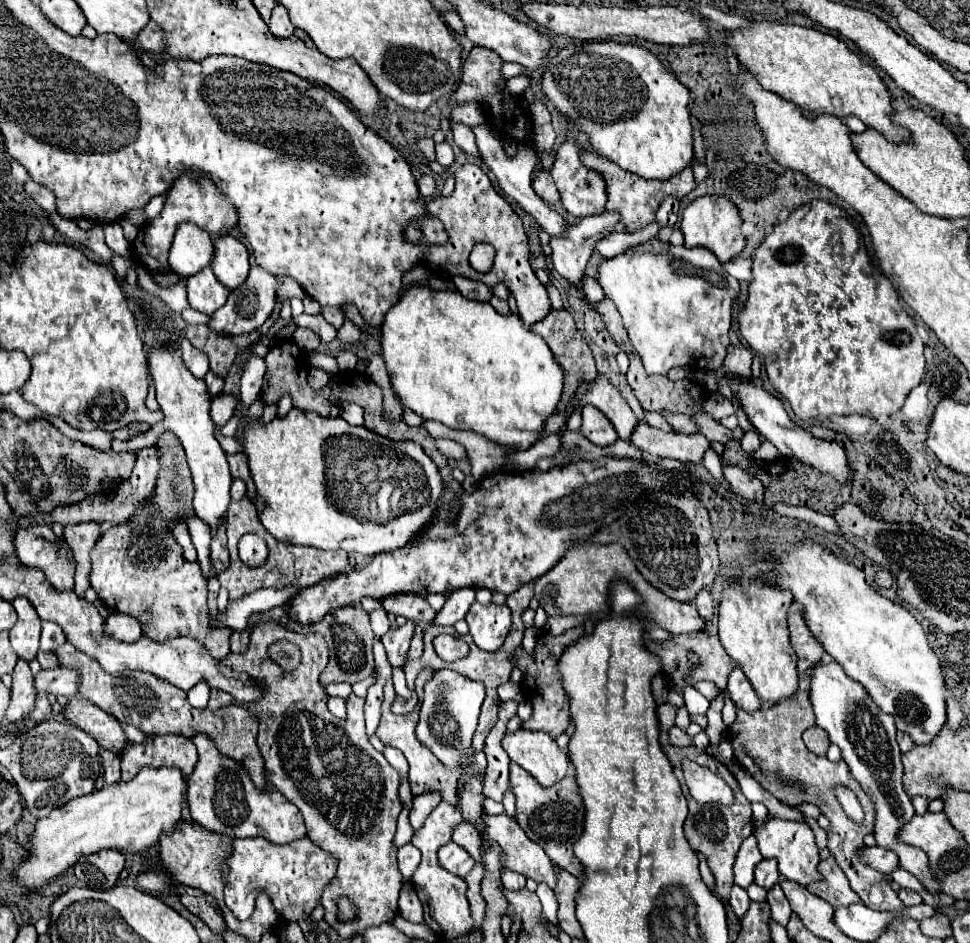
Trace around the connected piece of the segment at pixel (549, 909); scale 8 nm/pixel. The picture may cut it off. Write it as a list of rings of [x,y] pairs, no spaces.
[[[540,883],[538,885],[538,897],[540,897],[540,903],[542,903],[542,913],[552,921],[552,923],[556,923],[558,925],[558,901],[556,901],[556,895],[554,895],[554,891],[546,885],[546,883]]]

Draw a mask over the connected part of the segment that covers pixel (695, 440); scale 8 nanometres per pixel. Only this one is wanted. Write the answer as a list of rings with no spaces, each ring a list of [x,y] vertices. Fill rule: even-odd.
[[[638,423],[630,435],[630,443],[652,457],[672,457],[676,461],[700,463],[710,447],[710,441],[702,433],[664,433],[646,423]]]

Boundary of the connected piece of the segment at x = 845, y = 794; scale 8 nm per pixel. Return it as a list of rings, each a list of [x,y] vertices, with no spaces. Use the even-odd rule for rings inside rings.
[[[836,787],[836,795],[838,795],[838,801],[840,801],[840,805],[844,807],[846,815],[848,815],[852,821],[862,823],[864,811],[862,811],[862,807],[860,807],[856,795],[854,795],[848,787]]]

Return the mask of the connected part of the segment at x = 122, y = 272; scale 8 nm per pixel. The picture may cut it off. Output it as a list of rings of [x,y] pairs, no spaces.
[[[116,255],[116,257],[112,259],[112,267],[114,267],[114,273],[116,273],[118,281],[124,281],[124,279],[126,279],[126,271],[128,271],[128,267],[130,267],[130,259]]]

